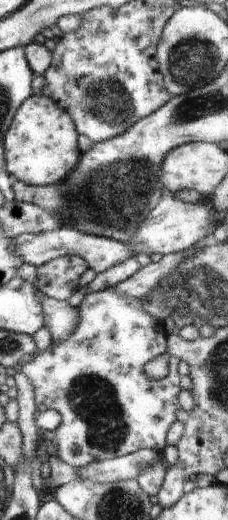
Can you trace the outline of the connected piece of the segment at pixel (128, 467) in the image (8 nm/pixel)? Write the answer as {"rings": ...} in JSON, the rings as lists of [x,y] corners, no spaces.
{"rings":[[[139,449],[137,452],[115,459],[103,459],[77,469],[79,478],[91,479],[98,483],[116,483],[117,481],[136,480],[140,472],[156,461],[164,460],[162,454],[151,449]]]}

